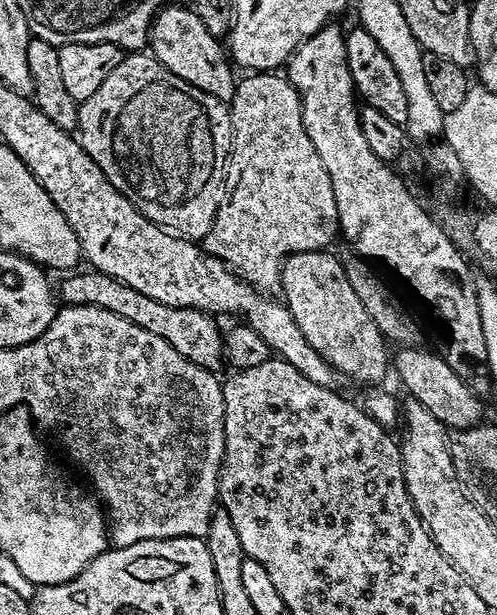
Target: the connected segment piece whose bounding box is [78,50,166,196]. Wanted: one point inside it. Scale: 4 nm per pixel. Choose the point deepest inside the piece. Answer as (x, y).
(138, 67)

